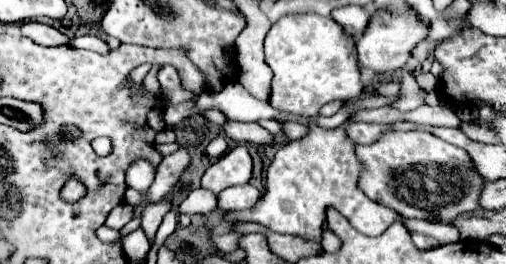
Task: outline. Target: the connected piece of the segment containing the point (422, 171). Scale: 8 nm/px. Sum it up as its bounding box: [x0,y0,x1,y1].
[358,131,488,223]

